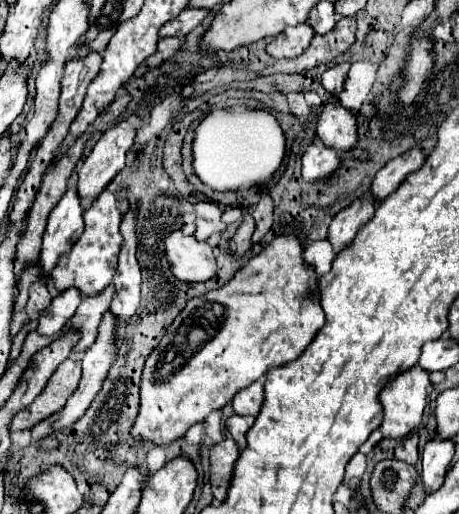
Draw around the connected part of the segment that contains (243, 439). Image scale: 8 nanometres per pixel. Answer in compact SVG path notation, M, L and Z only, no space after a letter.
M233 414L233 416L227 418L227 422L225 422L229 434L231 434L233 440L239 444L241 450L245 450L245 444L247 444L247 432L249 432L249 428L253 426L253 422L255 422L255 418L251 418L251 416L243 418L243 416L239 416L239 414Z

